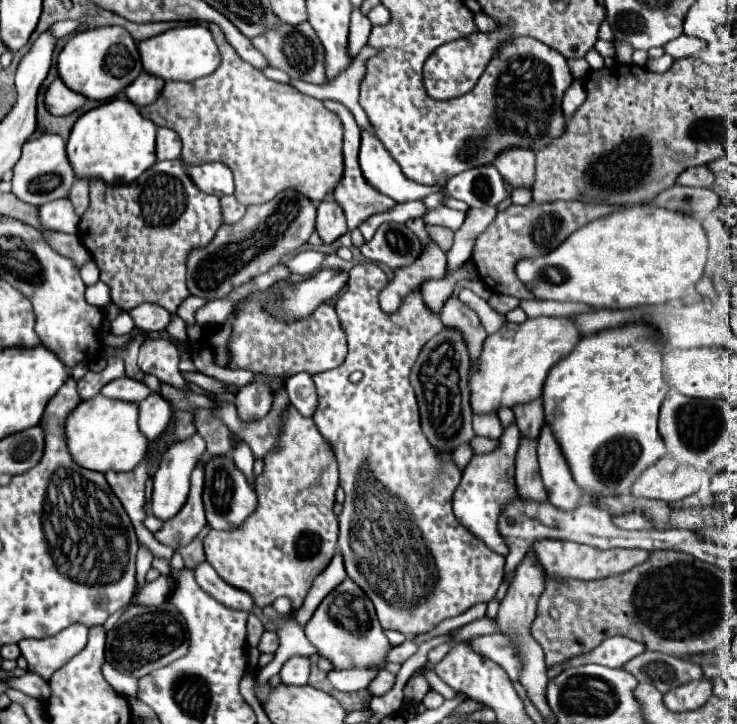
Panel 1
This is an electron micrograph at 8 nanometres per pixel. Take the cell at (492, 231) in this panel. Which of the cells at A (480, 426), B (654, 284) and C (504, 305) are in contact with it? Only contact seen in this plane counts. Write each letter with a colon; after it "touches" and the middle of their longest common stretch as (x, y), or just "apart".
A: apart
B: touches (555, 248)
C: touches (507, 295)

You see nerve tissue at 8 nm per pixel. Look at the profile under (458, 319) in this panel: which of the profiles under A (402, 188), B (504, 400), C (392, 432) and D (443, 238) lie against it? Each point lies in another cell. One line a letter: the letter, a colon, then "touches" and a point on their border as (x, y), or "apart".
A: apart
B: touches (479, 352)
C: touches (440, 319)
D: apart

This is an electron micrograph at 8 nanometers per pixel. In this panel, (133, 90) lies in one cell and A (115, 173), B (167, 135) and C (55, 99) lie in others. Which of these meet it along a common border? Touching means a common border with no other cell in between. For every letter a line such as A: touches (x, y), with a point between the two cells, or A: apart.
A: touches (131, 102)
B: apart
C: apart

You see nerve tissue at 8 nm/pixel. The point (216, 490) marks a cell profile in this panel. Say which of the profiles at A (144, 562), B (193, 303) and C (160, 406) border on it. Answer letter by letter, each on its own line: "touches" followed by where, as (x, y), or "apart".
A: apart
B: apart
C: apart

